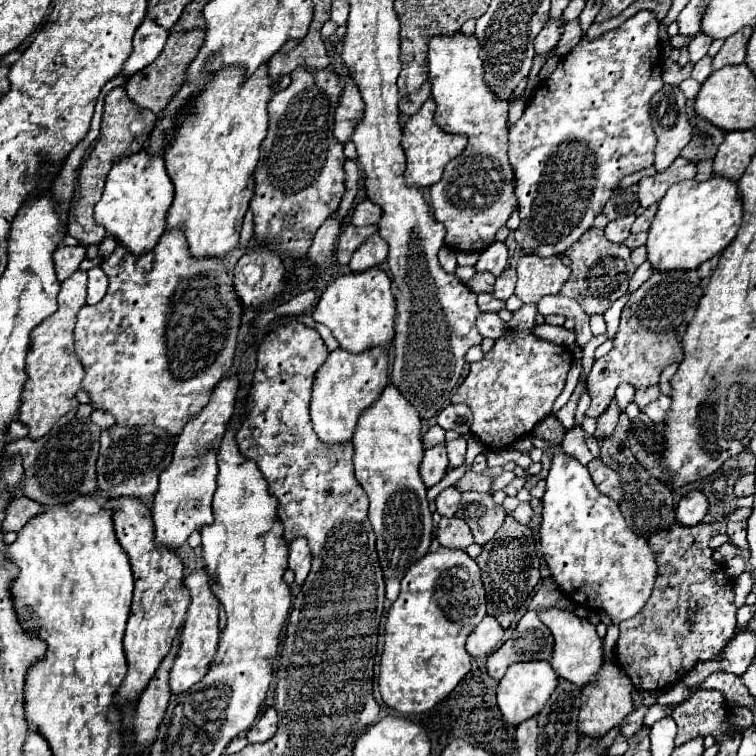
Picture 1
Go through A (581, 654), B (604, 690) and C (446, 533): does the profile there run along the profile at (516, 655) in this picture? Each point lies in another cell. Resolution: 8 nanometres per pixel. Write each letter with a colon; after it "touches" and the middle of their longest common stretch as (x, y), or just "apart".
A: touches (550, 632)
B: apart
C: apart

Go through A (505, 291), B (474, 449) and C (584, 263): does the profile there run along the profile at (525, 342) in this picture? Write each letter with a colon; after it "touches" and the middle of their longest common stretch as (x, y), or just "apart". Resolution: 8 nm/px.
A: apart
B: touches (480, 440)
C: apart

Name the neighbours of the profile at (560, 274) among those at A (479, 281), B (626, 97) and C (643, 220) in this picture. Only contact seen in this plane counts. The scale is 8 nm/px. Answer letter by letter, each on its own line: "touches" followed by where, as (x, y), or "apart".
A: apart
B: touches (542, 256)
C: apart

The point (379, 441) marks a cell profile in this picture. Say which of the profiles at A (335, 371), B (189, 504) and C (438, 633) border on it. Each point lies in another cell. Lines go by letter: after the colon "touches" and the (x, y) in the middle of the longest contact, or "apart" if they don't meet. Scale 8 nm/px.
A: touches (364, 409)
B: apart
C: touches (412, 565)

